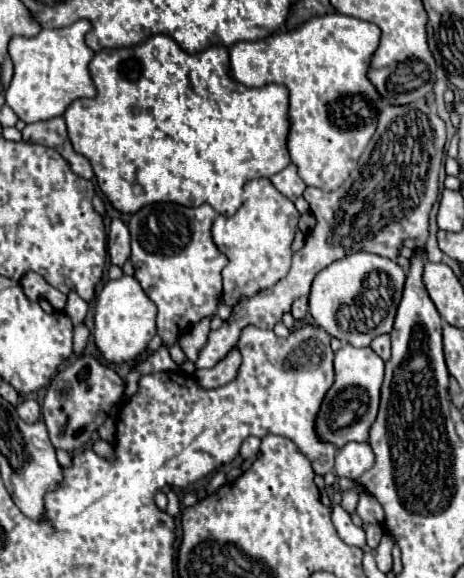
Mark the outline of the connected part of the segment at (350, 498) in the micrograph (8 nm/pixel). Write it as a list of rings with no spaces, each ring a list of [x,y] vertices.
[[[357,481],[353,489],[343,491],[343,501],[341,501],[341,507],[343,507],[343,509],[349,513],[353,523],[356,526],[361,526],[363,524],[362,520],[356,514],[356,506],[359,496],[361,495],[361,491],[365,491],[365,489],[363,489],[363,485]]]

